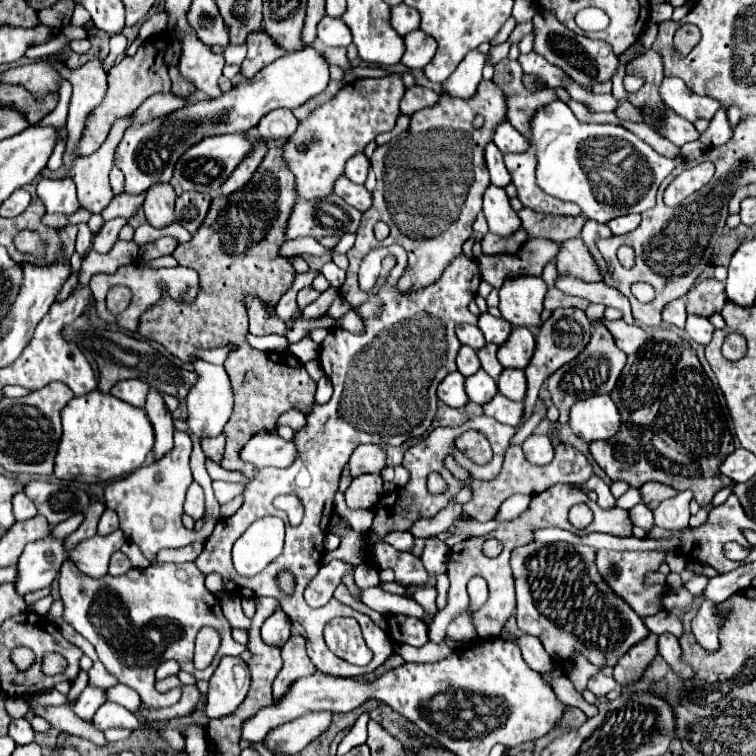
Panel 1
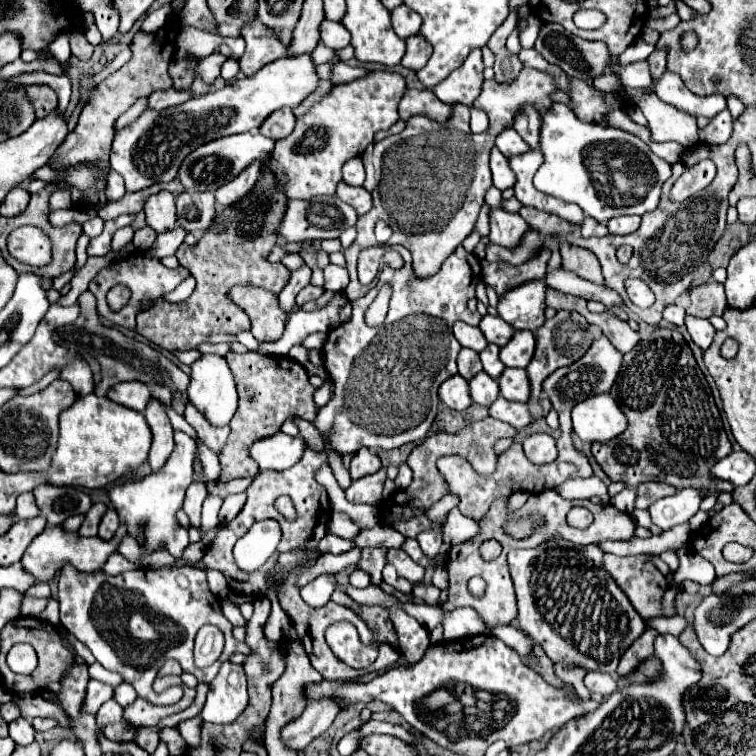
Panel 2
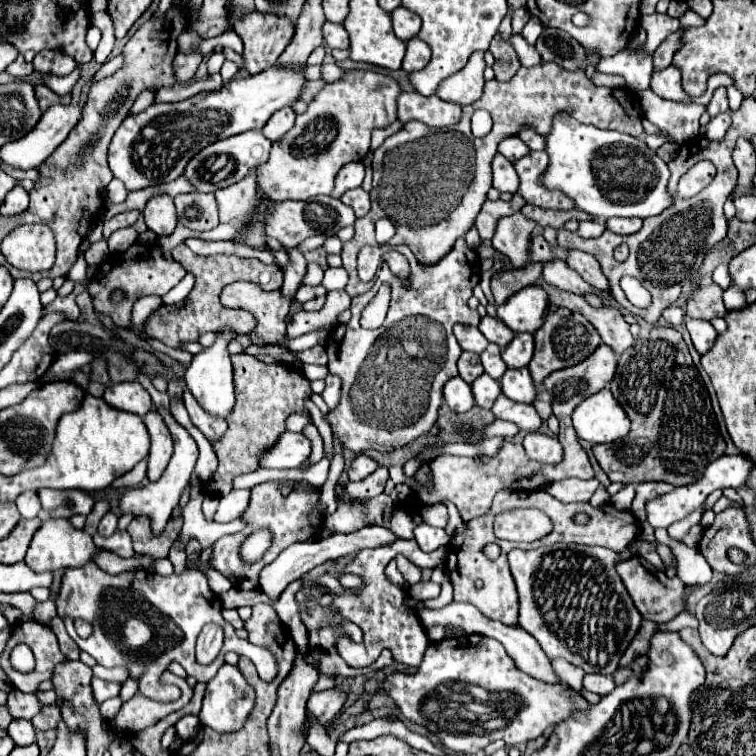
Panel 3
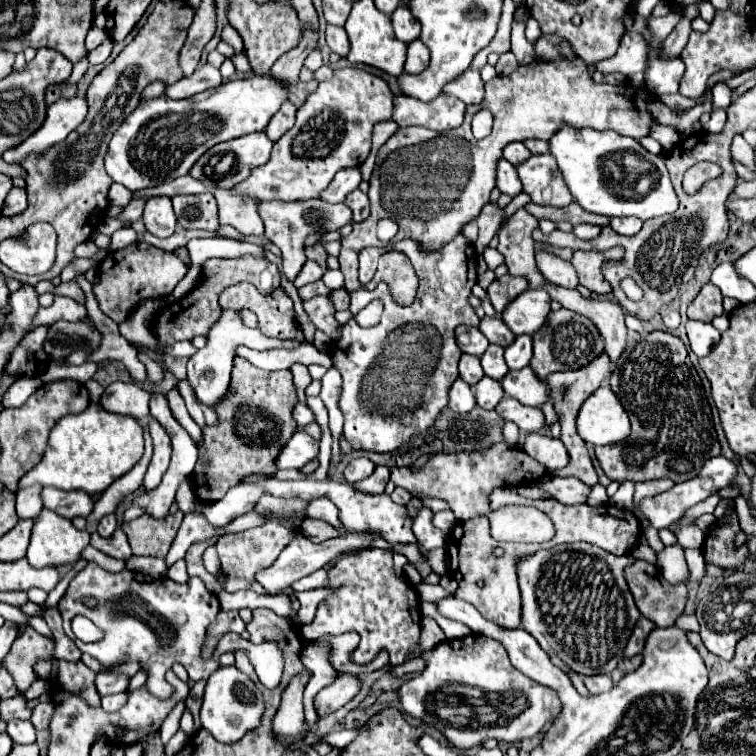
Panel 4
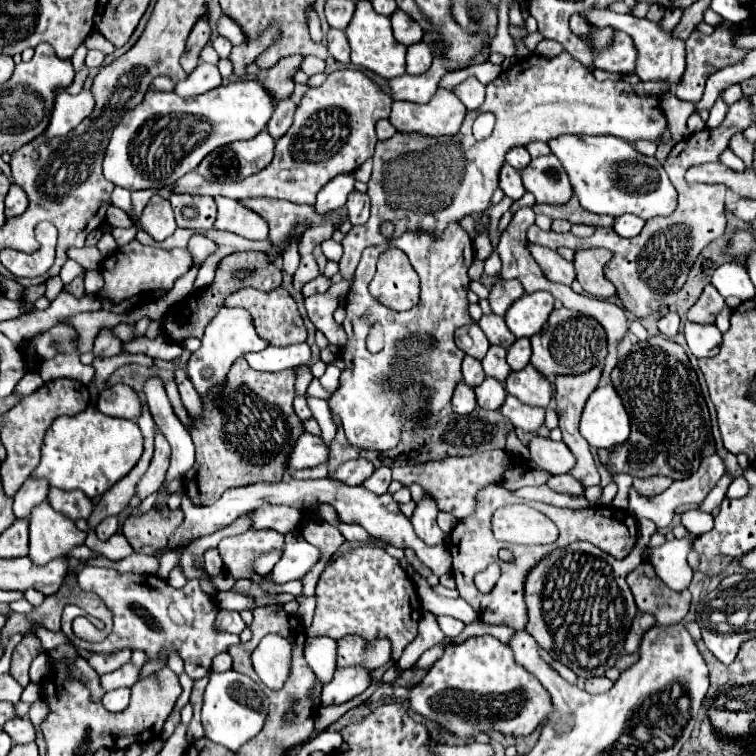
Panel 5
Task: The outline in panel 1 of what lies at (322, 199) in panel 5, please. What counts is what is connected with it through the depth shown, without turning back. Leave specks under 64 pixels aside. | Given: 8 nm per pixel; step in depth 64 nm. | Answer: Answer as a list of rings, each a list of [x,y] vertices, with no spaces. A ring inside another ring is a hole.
[[[362,152],[356,154],[356,156],[352,156],[352,158],[348,160],[348,164],[346,164],[344,176],[346,176],[350,182],[354,182],[354,184],[364,184],[366,176],[368,176],[368,158],[366,158]]]

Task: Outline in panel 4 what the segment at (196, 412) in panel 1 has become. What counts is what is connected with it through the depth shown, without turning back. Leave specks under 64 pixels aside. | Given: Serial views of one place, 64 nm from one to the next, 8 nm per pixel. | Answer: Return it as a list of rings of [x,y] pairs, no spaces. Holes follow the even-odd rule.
[[[222,310],[220,318],[216,320],[216,324],[210,328],[210,332],[206,336],[206,346],[202,350],[198,350],[194,356],[190,356],[190,360],[188,360],[188,382],[192,384],[196,396],[202,404],[214,406],[226,396],[226,392],[230,388],[232,360],[234,360],[236,348],[240,344],[246,344],[248,348],[254,348],[254,350],[270,350],[270,348],[280,348],[280,346],[298,346],[300,342],[296,342],[296,340],[280,342],[274,338],[266,338],[258,330],[244,326],[238,310]]]

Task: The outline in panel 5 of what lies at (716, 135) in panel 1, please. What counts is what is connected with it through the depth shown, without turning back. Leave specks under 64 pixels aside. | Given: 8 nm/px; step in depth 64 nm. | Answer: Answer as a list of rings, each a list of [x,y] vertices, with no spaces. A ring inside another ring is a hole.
[[[718,100],[714,106],[712,106],[712,110],[710,110],[710,118],[708,118],[708,122],[706,122],[706,128],[716,128],[716,126],[720,126],[722,124],[722,120],[724,120],[724,116],[726,116],[726,112],[728,112],[728,104],[724,104],[722,100]]]

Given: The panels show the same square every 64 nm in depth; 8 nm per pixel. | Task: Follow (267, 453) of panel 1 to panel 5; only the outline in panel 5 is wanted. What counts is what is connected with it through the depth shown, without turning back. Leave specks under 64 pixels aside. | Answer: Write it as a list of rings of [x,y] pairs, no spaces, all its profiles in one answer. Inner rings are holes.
[[[304,432],[288,460],[288,468],[314,468],[326,464],[330,460],[330,448],[324,444],[320,436],[312,436]]]

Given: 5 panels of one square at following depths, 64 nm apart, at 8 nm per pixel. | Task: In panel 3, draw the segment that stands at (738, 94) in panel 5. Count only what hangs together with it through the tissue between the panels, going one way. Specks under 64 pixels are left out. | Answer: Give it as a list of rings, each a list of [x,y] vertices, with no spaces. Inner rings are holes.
[[[716,88],[714,90],[714,98],[712,98],[712,102],[706,106],[706,110],[708,110],[708,114],[710,116],[716,116],[716,114],[720,114],[720,112],[726,112],[728,110],[728,98],[726,98],[726,88]]]

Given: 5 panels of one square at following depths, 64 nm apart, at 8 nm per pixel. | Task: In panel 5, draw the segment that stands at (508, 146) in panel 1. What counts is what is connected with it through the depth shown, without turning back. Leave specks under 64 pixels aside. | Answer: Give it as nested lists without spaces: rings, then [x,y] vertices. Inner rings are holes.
[[[512,148],[510,152],[508,152],[508,156],[506,156],[506,162],[512,166],[512,168],[516,168],[516,170],[522,170],[522,168],[526,168],[528,164],[530,164],[530,154],[528,154],[528,150],[526,148]]]

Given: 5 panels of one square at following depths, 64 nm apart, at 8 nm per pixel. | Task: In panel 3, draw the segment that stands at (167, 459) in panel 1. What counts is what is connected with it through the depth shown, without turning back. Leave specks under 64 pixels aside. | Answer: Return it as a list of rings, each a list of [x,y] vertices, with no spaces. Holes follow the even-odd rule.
[[[164,410],[164,420],[166,420],[166,426],[172,434],[172,440],[174,440],[174,454],[172,454],[172,460],[166,468],[166,472],[162,474],[162,478],[158,482],[150,482],[148,486],[144,488],[132,488],[132,490],[126,490],[122,500],[120,500],[120,510],[122,514],[126,512],[132,512],[136,516],[148,516],[150,522],[152,522],[152,532],[162,532],[162,528],[166,526],[166,522],[170,520],[172,516],[172,510],[174,506],[178,506],[178,500],[180,500],[180,494],[184,492],[184,488],[190,484],[190,476],[192,476],[192,470],[194,470],[194,464],[198,460],[198,446],[194,442],[194,438]],[[176,544],[172,546],[168,558],[172,560],[172,564],[174,564],[174,572],[176,572],[176,574],[180,574],[180,572],[186,570],[186,552],[184,552],[184,550],[178,550]]]

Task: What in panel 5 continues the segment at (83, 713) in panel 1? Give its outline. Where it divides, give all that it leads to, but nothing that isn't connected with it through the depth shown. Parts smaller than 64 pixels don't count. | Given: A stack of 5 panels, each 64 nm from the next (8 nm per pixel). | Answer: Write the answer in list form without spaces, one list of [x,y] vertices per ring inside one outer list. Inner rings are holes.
[[[132,662],[120,666],[118,670],[110,672],[110,674],[104,674],[102,676],[102,686],[106,690],[116,690],[116,688],[132,688],[138,680],[140,680],[140,672],[142,668],[140,666],[134,666]]]

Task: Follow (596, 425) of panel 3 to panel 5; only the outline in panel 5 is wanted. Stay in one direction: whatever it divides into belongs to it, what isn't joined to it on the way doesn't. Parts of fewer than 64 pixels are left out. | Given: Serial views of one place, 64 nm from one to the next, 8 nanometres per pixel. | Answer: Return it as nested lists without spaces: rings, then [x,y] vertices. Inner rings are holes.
[[[612,382],[598,386],[590,394],[582,412],[580,430],[592,448],[612,448],[628,440],[630,418]]]

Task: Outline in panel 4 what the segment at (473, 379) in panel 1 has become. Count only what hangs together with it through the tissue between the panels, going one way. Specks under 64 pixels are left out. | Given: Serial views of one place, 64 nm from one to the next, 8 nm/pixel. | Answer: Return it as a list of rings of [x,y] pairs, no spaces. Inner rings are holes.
[[[484,376],[476,386],[474,386],[474,394],[476,394],[476,402],[478,406],[486,408],[486,410],[492,410],[496,408],[496,404],[504,398],[504,390],[502,390],[502,384],[494,378],[488,378]]]

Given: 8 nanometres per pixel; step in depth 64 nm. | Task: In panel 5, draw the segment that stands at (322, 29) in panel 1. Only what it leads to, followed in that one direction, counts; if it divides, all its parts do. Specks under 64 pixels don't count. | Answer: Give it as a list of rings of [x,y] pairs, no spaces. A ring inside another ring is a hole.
[[[330,28],[326,34],[326,40],[328,40],[330,56],[340,64],[350,64],[350,44],[348,44],[344,30]]]

